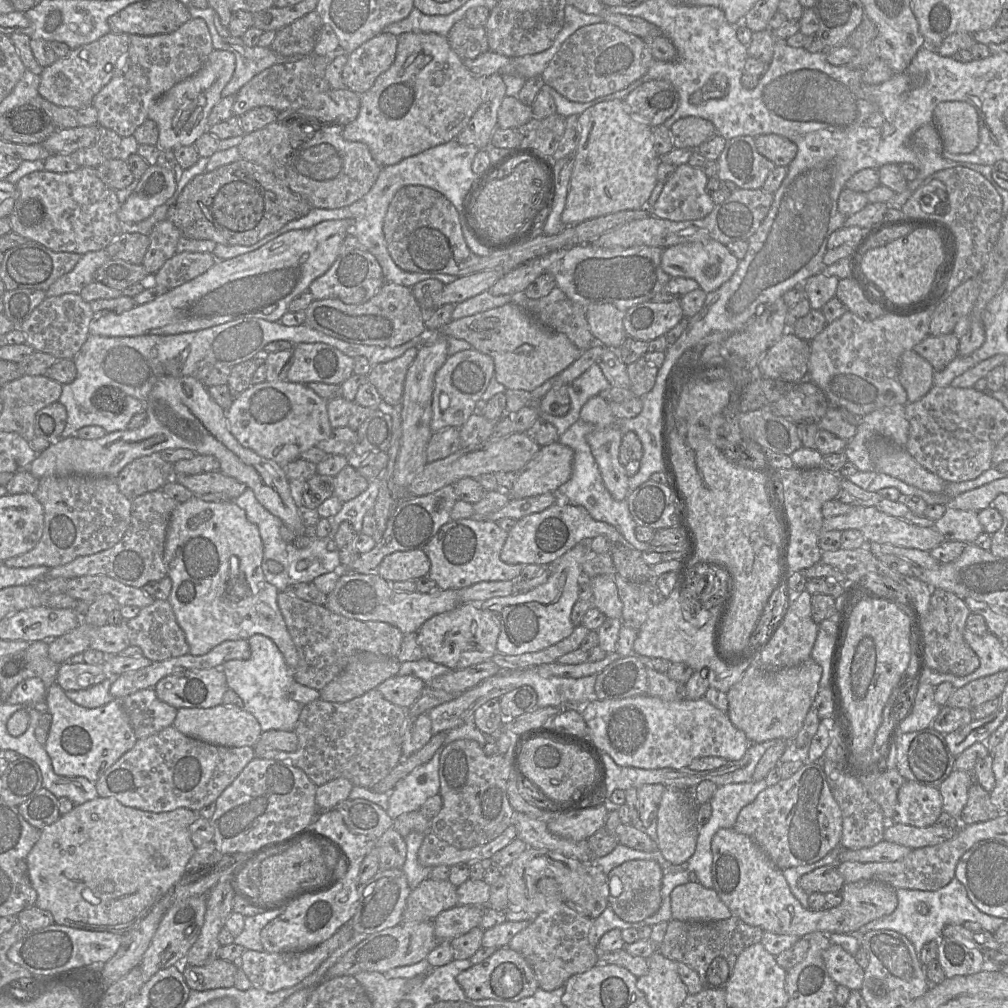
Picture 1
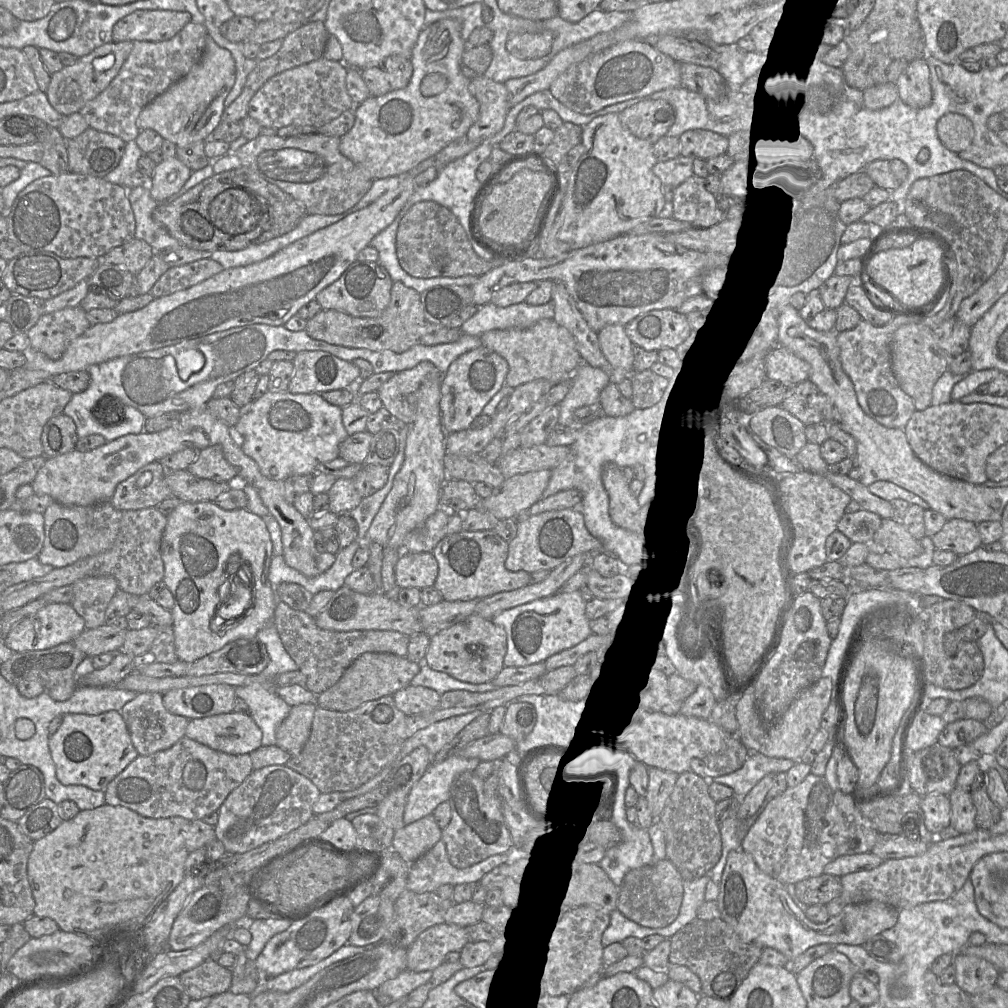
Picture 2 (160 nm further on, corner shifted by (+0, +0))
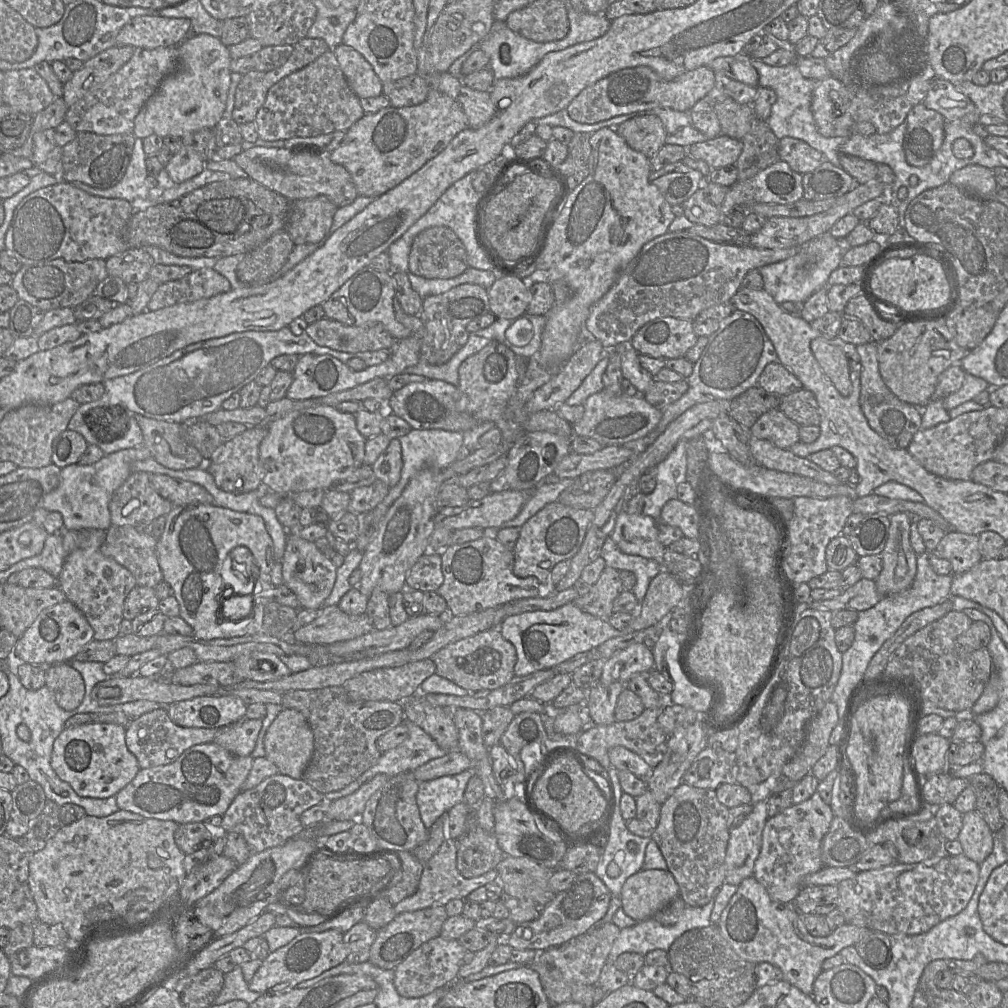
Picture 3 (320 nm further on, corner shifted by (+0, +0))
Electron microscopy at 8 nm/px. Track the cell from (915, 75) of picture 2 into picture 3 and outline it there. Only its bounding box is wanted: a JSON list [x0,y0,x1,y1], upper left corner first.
[906,102,945,167]

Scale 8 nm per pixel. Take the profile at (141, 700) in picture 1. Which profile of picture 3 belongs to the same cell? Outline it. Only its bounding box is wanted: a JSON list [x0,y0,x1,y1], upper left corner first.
[126,708,217,769]

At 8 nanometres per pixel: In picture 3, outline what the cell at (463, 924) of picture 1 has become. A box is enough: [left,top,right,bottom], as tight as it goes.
[394,937,466,998]

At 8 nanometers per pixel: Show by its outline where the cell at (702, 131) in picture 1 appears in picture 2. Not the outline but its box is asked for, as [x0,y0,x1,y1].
[679,130,729,160]

